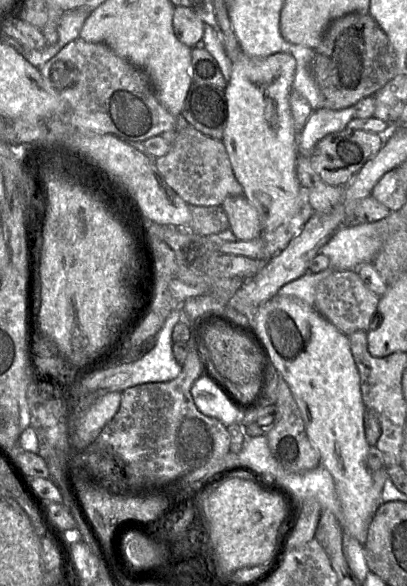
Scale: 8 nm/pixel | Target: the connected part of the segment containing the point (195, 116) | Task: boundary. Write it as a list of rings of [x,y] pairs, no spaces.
[[[193,82],[182,115],[201,133],[222,140],[227,123],[227,102],[223,90]]]

